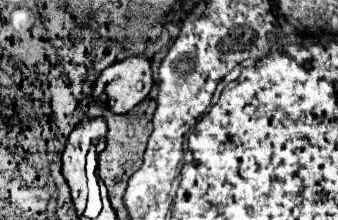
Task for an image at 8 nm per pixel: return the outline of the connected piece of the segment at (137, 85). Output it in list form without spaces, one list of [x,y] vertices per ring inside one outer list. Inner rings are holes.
[[[130,56],[106,68],[96,84],[92,96],[108,100],[114,114],[124,114],[142,102],[154,86],[152,68],[146,56]]]

